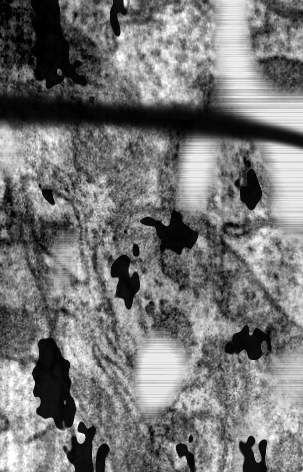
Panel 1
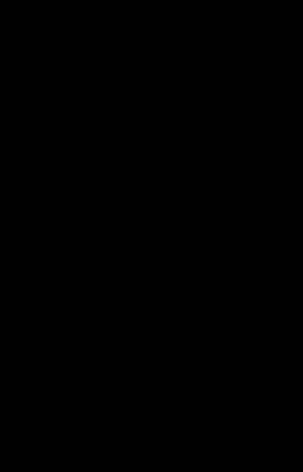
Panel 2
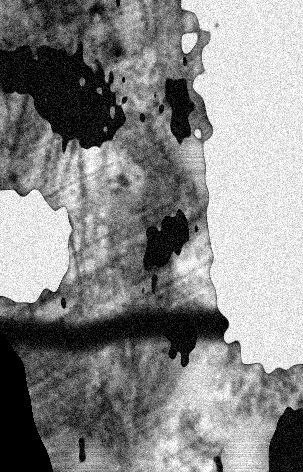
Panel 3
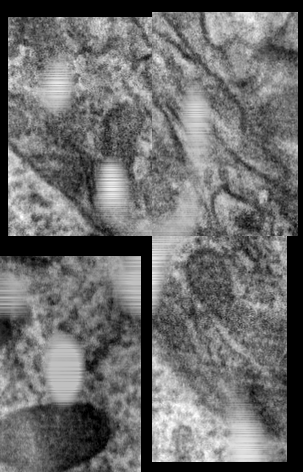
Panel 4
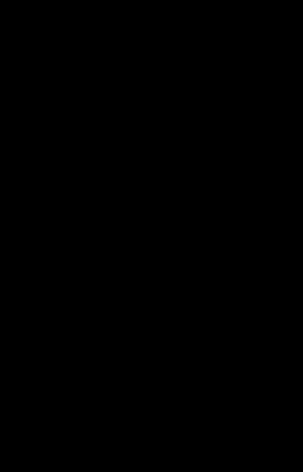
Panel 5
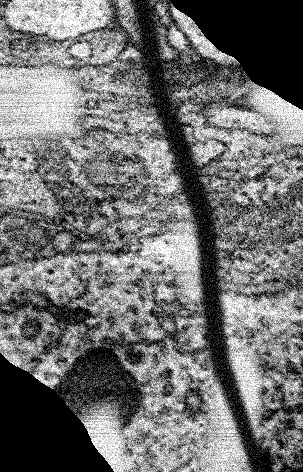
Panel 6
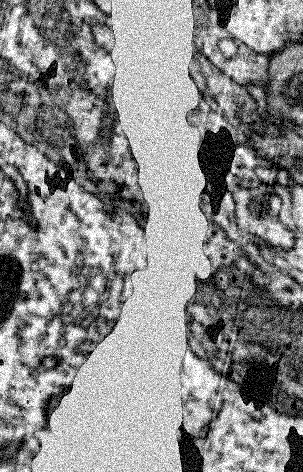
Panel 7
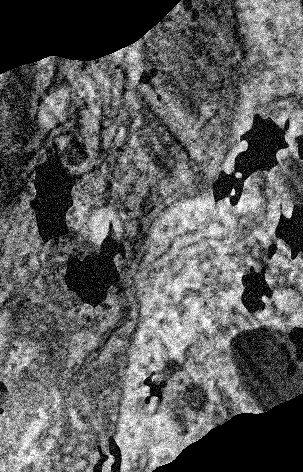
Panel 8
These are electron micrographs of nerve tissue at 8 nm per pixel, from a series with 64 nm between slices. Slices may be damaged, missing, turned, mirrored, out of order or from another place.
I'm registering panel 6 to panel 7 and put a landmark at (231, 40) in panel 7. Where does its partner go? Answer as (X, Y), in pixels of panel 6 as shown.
(77, 39)

